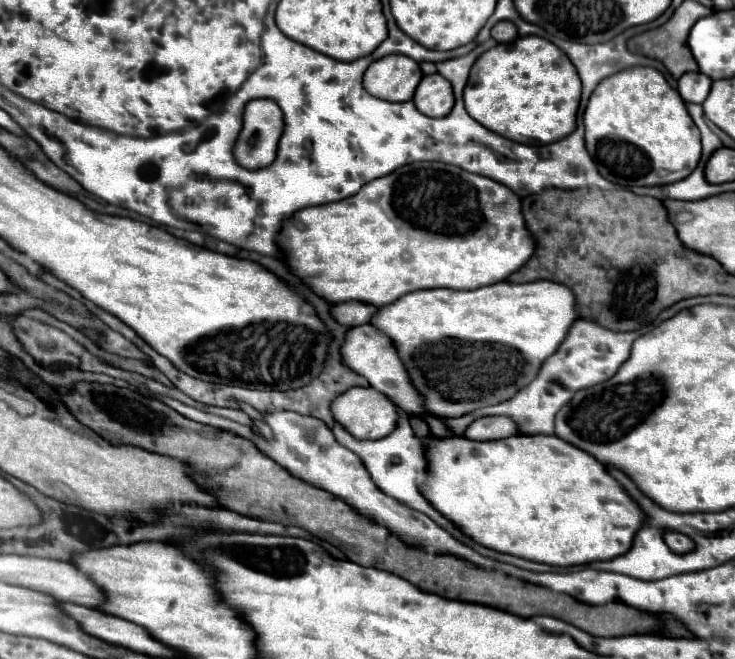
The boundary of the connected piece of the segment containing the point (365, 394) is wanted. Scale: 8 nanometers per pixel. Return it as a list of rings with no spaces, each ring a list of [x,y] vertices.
[[[352,387],[346,393],[338,395],[334,399],[334,405],[330,405],[330,411],[334,413],[334,421],[340,423],[352,437],[358,439],[382,439],[396,427],[396,405],[382,393],[378,393],[372,387]]]

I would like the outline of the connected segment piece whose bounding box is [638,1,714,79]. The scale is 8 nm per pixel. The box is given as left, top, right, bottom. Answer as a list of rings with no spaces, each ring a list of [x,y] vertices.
[[[684,1],[684,3],[674,11],[674,15],[672,15],[662,27],[650,29],[650,31],[638,35],[638,51],[640,51],[642,55],[646,55],[646,57],[652,57],[652,59],[662,61],[664,67],[672,73],[674,79],[680,79],[684,73],[698,71],[698,65],[696,65],[696,61],[694,61],[688,45],[686,45],[686,37],[688,37],[690,27],[692,27],[700,17],[706,17],[706,15],[710,15],[710,13],[714,13],[714,11],[708,9],[708,7],[704,7],[704,5],[700,5],[700,3],[696,3],[696,1]]]

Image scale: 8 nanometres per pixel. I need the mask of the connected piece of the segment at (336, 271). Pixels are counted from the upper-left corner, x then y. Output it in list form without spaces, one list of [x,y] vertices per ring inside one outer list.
[[[422,161],[370,181],[348,199],[306,207],[286,217],[276,245],[290,271],[328,303],[360,301],[384,307],[418,289],[448,287],[468,291],[504,281],[534,253],[534,241],[524,225],[520,207],[520,197],[502,183],[468,173],[456,165]]]

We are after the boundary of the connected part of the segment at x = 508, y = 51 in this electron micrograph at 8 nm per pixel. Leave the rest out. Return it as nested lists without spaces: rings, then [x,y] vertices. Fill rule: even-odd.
[[[520,37],[514,43],[496,45],[484,55],[480,55],[470,71],[466,89],[464,89],[464,103],[470,117],[482,123],[486,129],[512,139],[516,143],[532,143],[532,145],[548,145],[568,137],[576,129],[576,111],[580,103],[580,79],[566,57],[554,43],[542,37]]]

